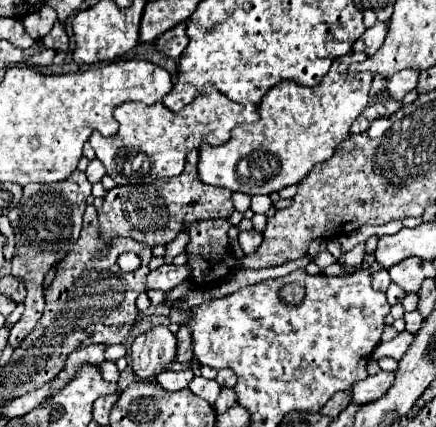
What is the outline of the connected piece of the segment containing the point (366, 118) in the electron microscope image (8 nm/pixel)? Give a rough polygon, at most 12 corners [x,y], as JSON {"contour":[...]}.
{"contour":[[380,74],[374,76],[368,106],[356,118],[352,134],[366,132],[376,118],[392,116],[402,102],[384,94]]}

